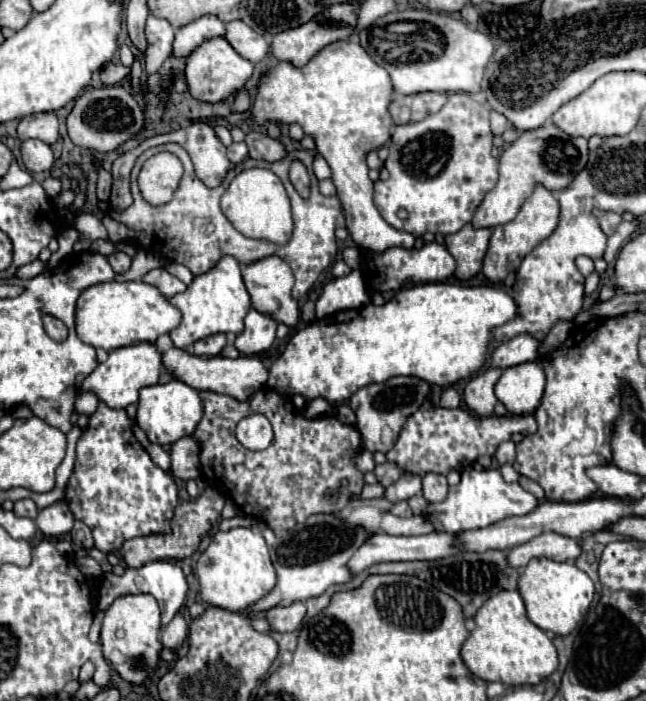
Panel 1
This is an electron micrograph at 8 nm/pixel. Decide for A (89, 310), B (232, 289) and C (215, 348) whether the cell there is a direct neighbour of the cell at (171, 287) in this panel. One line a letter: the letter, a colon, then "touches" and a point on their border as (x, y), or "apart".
A: touches (156, 288)
B: touches (178, 293)
C: apart

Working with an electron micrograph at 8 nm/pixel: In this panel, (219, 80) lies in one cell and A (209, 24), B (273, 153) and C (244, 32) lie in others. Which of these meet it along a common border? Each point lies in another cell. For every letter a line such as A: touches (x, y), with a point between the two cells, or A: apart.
A: touches (202, 43)
B: apart
C: touches (239, 53)

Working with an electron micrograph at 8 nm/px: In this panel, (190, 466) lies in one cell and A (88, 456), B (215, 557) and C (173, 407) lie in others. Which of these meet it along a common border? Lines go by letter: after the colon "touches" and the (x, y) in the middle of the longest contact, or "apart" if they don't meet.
A: touches (173, 475)
B: apart
C: touches (180, 439)

